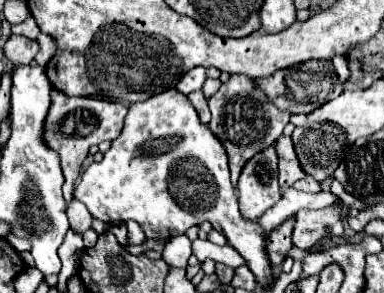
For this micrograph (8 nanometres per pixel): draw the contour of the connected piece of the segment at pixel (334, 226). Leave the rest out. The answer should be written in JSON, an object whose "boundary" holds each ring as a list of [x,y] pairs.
{"boundary":[[[329,206],[321,210],[299,210],[295,214],[295,228],[293,228],[293,244],[305,252],[313,250],[319,240],[327,236],[343,236],[347,243],[360,243],[366,234],[361,231],[353,236],[343,234],[343,222],[337,218],[337,210],[341,206]]]}

